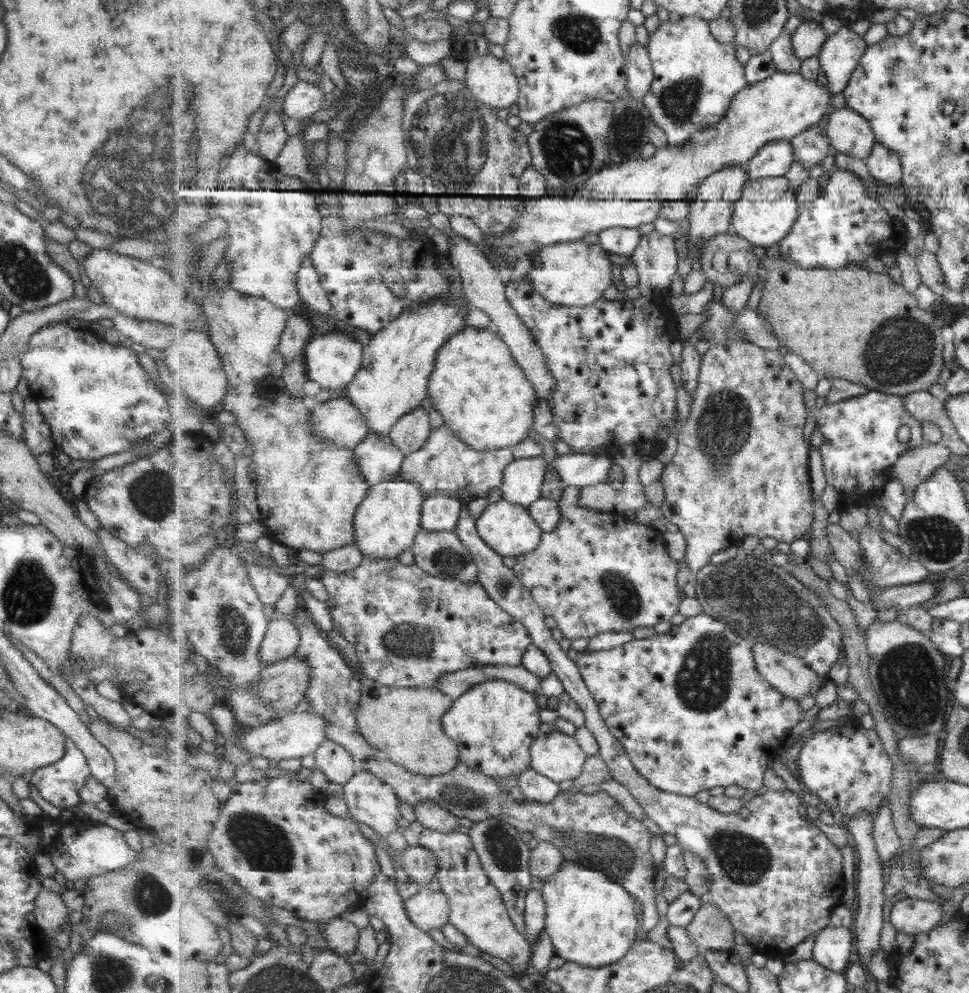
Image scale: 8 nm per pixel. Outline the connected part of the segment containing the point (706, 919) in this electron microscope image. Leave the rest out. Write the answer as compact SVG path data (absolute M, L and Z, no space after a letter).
M705 902L687 931L693 942L705 949L733 949L736 929L729 917L712 902Z

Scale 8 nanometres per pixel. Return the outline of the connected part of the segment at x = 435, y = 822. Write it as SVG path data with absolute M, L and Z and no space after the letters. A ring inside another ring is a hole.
M425 801L414 808L416 821L423 827L436 832L457 831L459 825L458 817L449 812L447 808L441 807L433 801Z

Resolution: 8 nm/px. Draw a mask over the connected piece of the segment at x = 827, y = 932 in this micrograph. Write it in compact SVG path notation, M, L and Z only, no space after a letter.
M829 925L816 936L812 959L835 972L845 971L851 964L855 937L853 928Z

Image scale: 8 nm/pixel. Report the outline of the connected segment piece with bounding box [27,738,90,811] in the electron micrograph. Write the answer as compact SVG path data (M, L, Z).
M65 738L63 756L49 766L28 773L27 781L47 803L74 811L81 803L78 793L90 775L89 771L83 753Z

